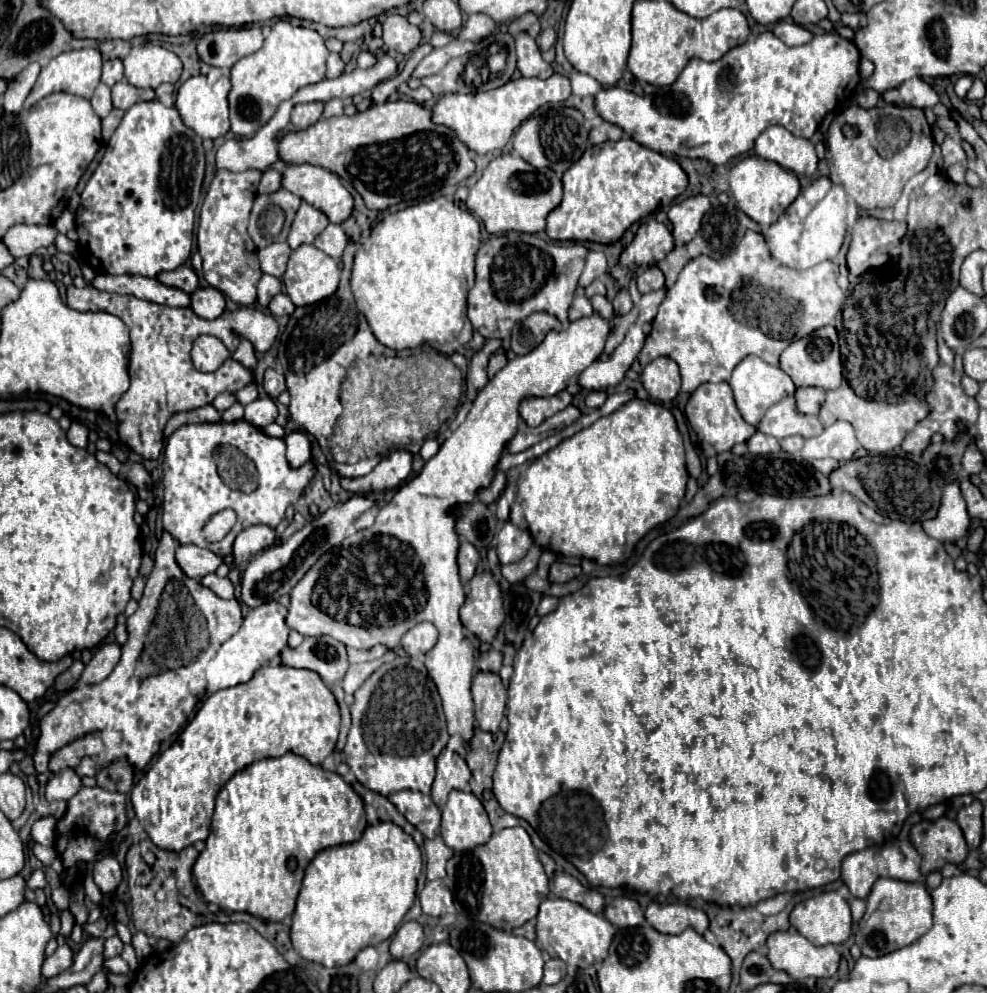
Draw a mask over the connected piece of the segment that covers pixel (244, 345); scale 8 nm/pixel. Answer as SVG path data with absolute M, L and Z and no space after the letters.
M242 341L240 347L232 353L232 357L236 357L236 361L240 361L244 367L254 369L256 367L256 355L254 355L254 347L248 341Z

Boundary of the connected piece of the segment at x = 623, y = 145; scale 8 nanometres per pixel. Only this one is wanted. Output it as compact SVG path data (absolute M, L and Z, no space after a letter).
M632 139L604 141L592 145L564 173L564 197L558 209L546 219L546 235L558 241L592 241L600 245L616 243L624 231L656 209L664 209L678 197L688 177L674 159L668 159Z

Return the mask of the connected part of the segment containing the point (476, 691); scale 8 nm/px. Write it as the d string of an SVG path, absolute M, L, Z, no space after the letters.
M478 671L472 679L472 699L476 725L484 731L496 733L506 709L506 687L500 675Z

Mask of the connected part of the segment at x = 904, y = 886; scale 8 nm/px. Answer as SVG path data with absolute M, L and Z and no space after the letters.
M880 877L866 899L866 913L858 923L858 931L854 935L856 945L866 957L888 955L896 949L902 949L922 937L932 927L932 897L922 881L898 881Z

